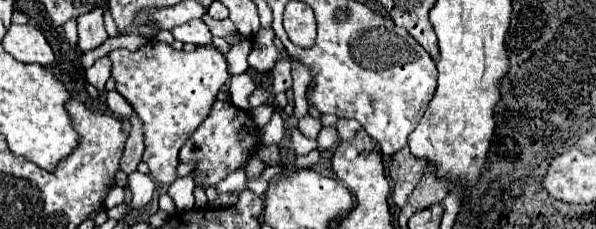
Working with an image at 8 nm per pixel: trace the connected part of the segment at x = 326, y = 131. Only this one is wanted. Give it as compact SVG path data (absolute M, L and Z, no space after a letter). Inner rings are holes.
M322 126L318 134L318 150L328 150L338 140L338 130L334 126Z

